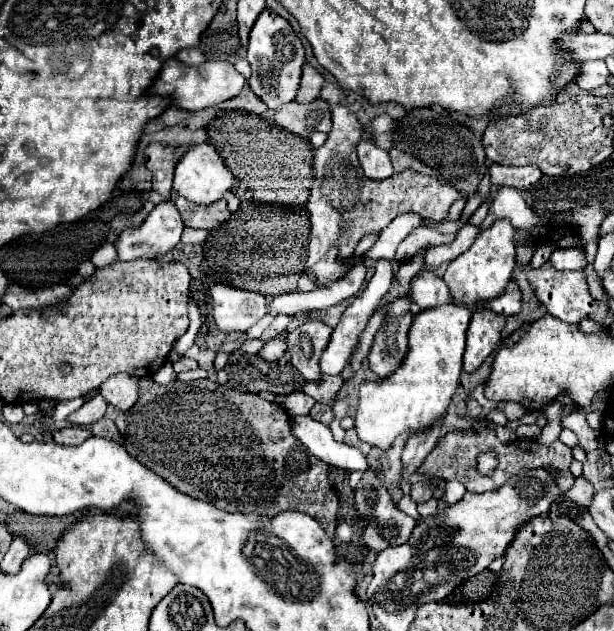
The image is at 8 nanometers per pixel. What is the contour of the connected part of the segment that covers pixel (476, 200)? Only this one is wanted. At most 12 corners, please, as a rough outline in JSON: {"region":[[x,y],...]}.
{"region":[[479,192],[469,197],[461,219],[470,217],[483,202]]}

